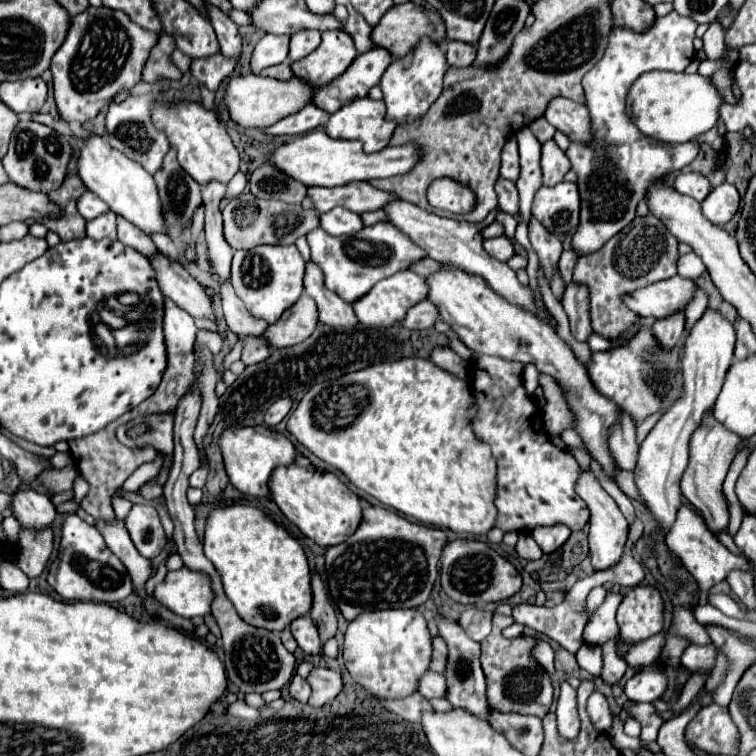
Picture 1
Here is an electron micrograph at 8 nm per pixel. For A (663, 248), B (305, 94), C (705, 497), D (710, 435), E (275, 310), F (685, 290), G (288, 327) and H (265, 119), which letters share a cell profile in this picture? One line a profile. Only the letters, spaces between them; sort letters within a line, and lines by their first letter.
A
B H
C D
E
F
G

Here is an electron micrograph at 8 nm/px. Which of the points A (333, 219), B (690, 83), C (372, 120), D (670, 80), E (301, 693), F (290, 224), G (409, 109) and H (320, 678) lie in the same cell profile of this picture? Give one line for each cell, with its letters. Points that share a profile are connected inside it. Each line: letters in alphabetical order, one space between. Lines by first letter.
A
B D
C
E
F
G
H

